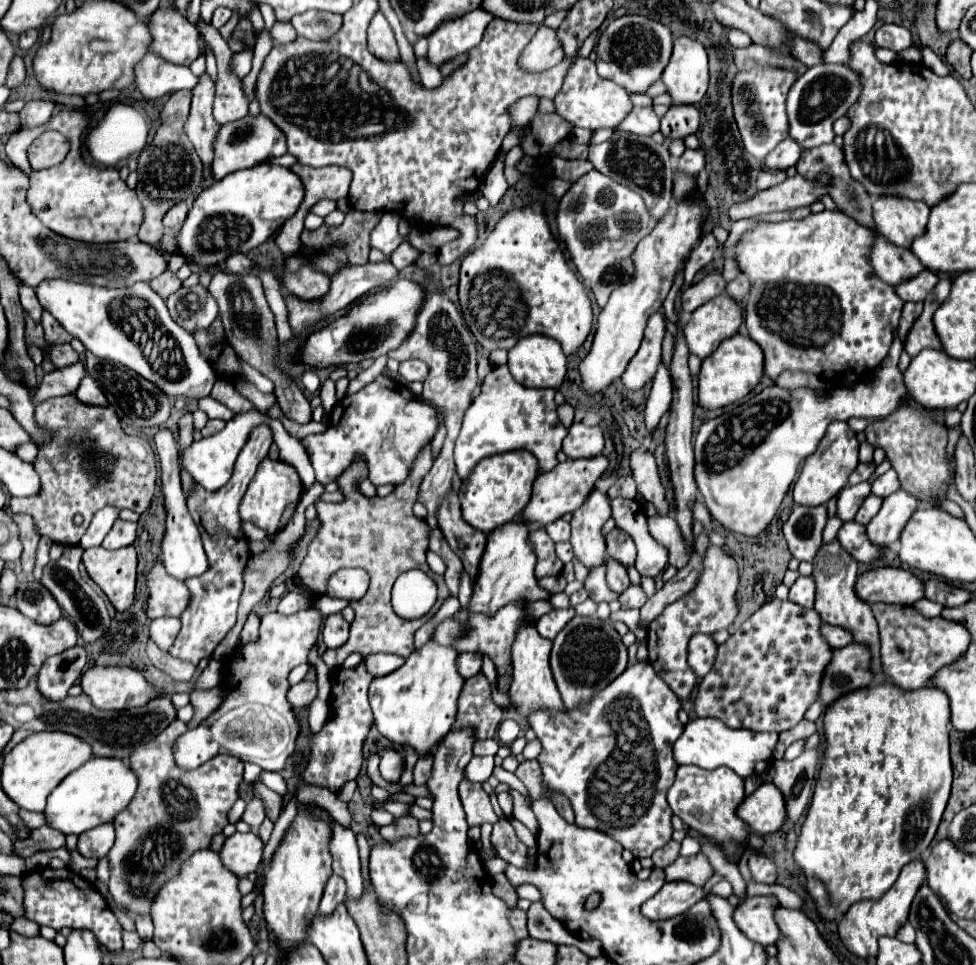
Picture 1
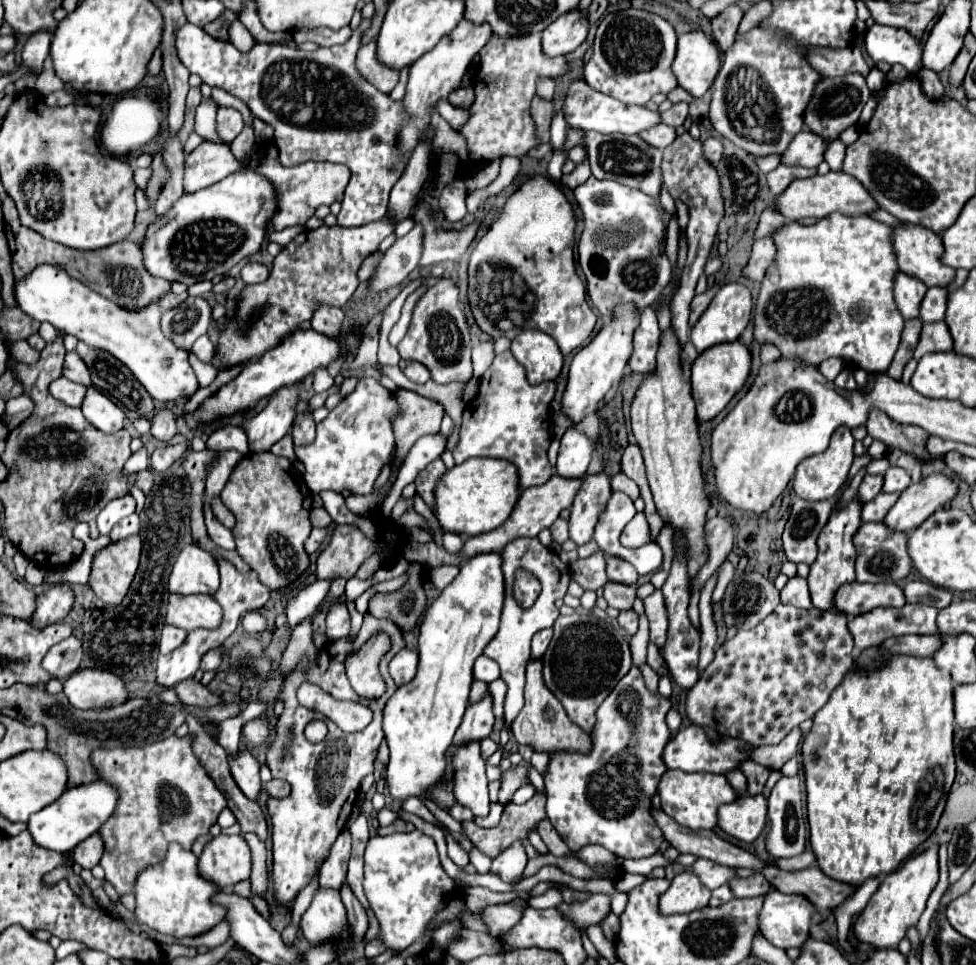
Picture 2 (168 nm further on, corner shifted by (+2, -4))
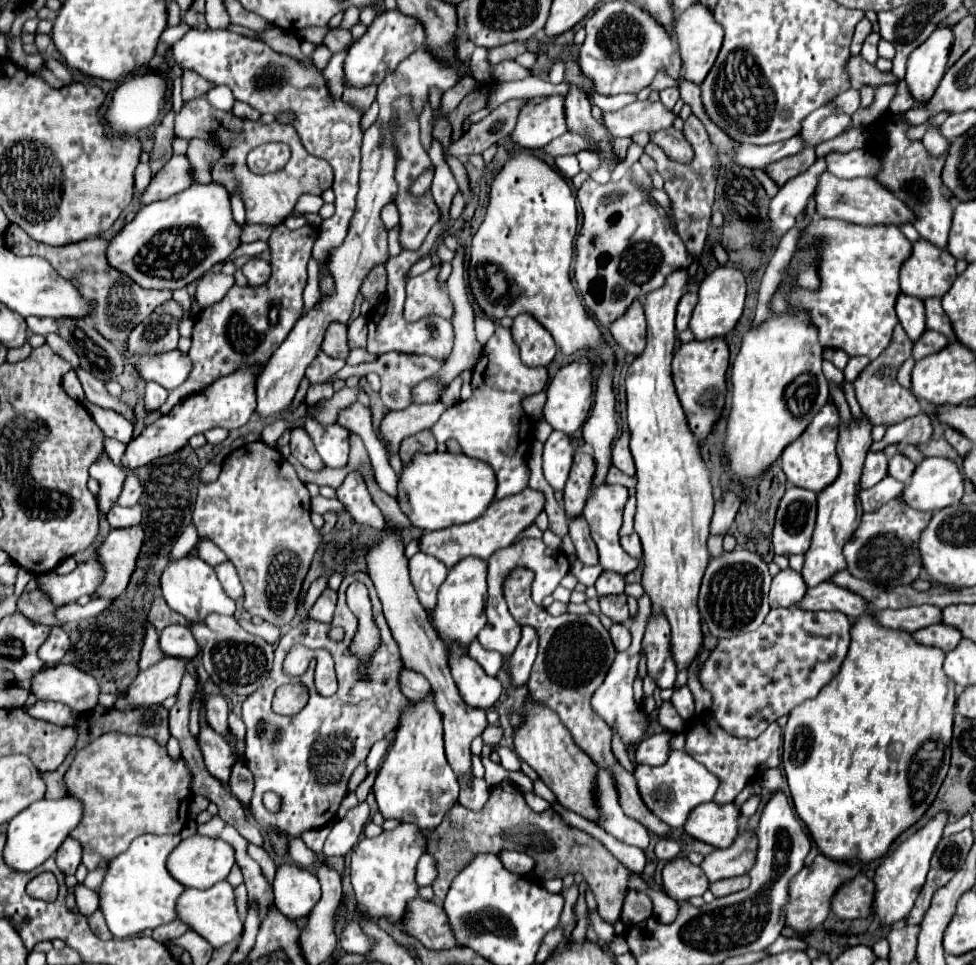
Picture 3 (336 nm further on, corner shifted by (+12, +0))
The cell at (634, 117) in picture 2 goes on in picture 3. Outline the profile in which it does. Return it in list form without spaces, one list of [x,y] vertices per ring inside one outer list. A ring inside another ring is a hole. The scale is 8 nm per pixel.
[[[632,102],[616,112],[604,114],[606,126],[614,136],[632,136],[636,132],[656,132],[666,130],[674,124],[676,114],[658,102]]]

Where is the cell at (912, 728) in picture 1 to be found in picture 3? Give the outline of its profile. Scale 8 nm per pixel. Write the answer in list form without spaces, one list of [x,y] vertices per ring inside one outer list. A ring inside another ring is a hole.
[[[866,612],[858,622],[852,624],[852,644],[848,650],[846,660],[842,662],[838,674],[820,690],[820,694],[800,706],[796,706],[788,714],[788,724],[784,726],[784,750],[782,750],[782,766],[786,772],[786,780],[792,792],[794,808],[798,816],[806,822],[818,850],[834,860],[840,862],[872,862],[880,856],[884,856],[894,842],[896,836],[900,836],[906,828],[916,824],[922,814],[928,810],[932,800],[938,794],[940,784],[946,778],[948,766],[950,766],[950,742],[952,742],[952,724],[954,724],[954,712],[956,712],[956,684],[944,674],[942,662],[944,652],[934,646],[924,646],[912,638],[912,634],[904,630],[884,630],[882,626],[876,626],[876,618],[872,618],[870,612]]]

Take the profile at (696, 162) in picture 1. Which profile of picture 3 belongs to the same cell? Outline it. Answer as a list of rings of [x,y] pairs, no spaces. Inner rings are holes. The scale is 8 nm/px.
[[[798,136],[786,142],[770,144],[770,146],[752,146],[752,144],[740,144],[736,164],[746,168],[764,168],[774,160],[782,160],[784,156],[796,154],[804,148],[804,142],[800,142]]]

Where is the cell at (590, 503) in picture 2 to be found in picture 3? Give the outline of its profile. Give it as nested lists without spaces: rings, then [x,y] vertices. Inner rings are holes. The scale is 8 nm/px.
[[[578,450],[574,454],[572,470],[564,488],[564,508],[568,512],[568,518],[580,516],[584,510],[584,502],[590,494],[590,482],[594,476],[594,458],[588,450]]]

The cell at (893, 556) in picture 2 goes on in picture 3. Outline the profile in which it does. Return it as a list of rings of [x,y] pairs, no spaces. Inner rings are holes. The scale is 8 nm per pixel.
[[[898,494],[892,502],[886,502],[880,510],[864,514],[860,526],[844,546],[848,572],[856,578],[868,580],[876,586],[904,586],[912,584],[922,574],[918,538],[928,526],[932,512],[912,510]]]

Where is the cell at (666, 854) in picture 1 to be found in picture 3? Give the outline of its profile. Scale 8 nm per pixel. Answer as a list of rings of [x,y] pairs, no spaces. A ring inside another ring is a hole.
[[[662,838],[662,840],[656,844],[656,856],[658,856],[660,860],[672,860],[672,858],[676,858],[676,856],[678,856],[678,850],[680,850],[680,846],[678,846],[678,842],[672,840],[672,838]]]

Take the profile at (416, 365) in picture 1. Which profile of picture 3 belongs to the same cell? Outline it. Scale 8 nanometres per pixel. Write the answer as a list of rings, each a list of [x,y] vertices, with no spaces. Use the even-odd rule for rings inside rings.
[[[388,352],[378,356],[374,362],[370,364],[360,364],[356,368],[352,368],[352,374],[368,374],[368,372],[376,372],[382,378],[382,388],[380,388],[380,398],[384,402],[384,406],[388,410],[404,410],[412,404],[412,390],[414,386],[418,386],[422,380],[434,378],[440,368],[444,366],[444,362],[436,362],[436,358],[428,358],[428,356],[418,356],[418,354],[402,354],[402,352]]]

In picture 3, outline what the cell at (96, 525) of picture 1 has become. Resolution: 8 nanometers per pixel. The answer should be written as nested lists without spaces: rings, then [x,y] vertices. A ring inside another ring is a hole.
[[[130,472],[128,478],[126,478],[126,482],[124,482],[124,488],[122,488],[122,494],[118,498],[118,504],[120,506],[134,506],[134,504],[138,504],[140,496],[142,496],[140,478],[134,472]]]

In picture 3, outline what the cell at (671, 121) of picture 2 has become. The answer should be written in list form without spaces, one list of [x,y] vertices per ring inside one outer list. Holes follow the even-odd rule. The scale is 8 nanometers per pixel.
[[[666,88],[666,90],[662,90],[660,92],[660,100],[664,102],[664,106],[666,108],[674,108],[674,104],[678,102],[678,98],[680,98],[680,92],[678,92],[678,88]]]

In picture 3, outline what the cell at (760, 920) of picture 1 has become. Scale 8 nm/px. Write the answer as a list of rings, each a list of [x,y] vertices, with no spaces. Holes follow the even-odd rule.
[[[818,854],[812,866],[804,866],[796,878],[790,882],[790,902],[786,906],[786,926],[792,926],[798,932],[814,930],[820,926],[828,914],[830,914],[830,900],[832,894],[848,882],[848,878],[854,878],[862,866],[844,866],[844,862],[832,862],[832,858],[824,858],[824,854]]]

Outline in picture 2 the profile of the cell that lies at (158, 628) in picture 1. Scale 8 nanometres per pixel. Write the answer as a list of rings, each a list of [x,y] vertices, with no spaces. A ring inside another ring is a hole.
[[[164,624],[162,636],[160,636],[160,642],[158,642],[158,650],[162,654],[168,654],[168,652],[176,650],[184,642],[184,638],[186,638],[186,630],[170,626],[170,624]]]

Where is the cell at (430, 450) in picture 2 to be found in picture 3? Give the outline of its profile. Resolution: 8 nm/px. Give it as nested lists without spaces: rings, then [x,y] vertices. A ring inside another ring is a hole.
[[[496,324],[492,338],[484,346],[484,354],[472,372],[472,398],[466,402],[458,402],[448,408],[442,418],[432,426],[432,434],[436,442],[446,442],[448,438],[456,438],[464,448],[464,454],[470,458],[482,460],[492,466],[496,474],[496,500],[514,496],[528,486],[528,466],[526,456],[530,450],[532,426],[522,410],[522,398],[528,394],[536,394],[544,390],[549,375],[546,367],[530,368],[520,360],[520,350],[512,340],[510,328]]]

